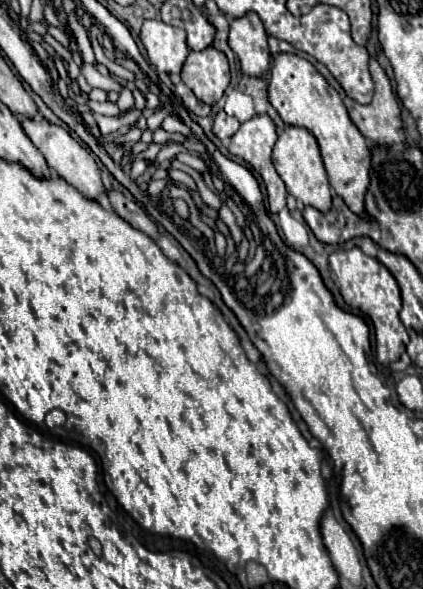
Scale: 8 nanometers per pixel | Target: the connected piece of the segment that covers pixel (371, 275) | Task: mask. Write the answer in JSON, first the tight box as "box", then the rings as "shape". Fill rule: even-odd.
{"box":[329,248,407,366],"shape":[[[359,248],[351,250],[335,250],[329,256],[329,266],[337,276],[339,282],[339,292],[345,300],[347,306],[361,310],[367,314],[375,326],[375,336],[377,336],[377,362],[387,366],[405,352],[407,346],[407,330],[399,320],[399,310],[401,310],[401,294],[395,278],[391,272],[379,264],[375,258],[363,254]]]}

